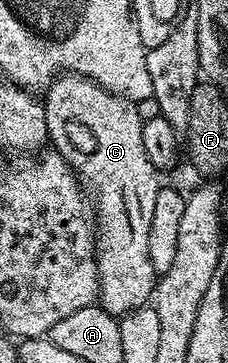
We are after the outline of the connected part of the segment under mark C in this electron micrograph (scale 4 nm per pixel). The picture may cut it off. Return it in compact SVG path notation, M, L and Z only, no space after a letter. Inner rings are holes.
M63 73L45 88L44 106L46 109L46 134L48 143L64 157L64 161L70 166L74 174L78 176L78 182L82 184L82 190L92 196L92 214L94 216L94 250L98 257L98 298L97 302L109 315L121 317L132 309L143 306L153 296L156 272L152 261L148 257L148 225L152 225L152 208L156 201L156 193L160 186L160 172L148 161L148 153L144 153L144 133L142 132L142 118L137 113L137 105L130 99L120 97L108 89L104 89L96 81L92 81L83 75Z

